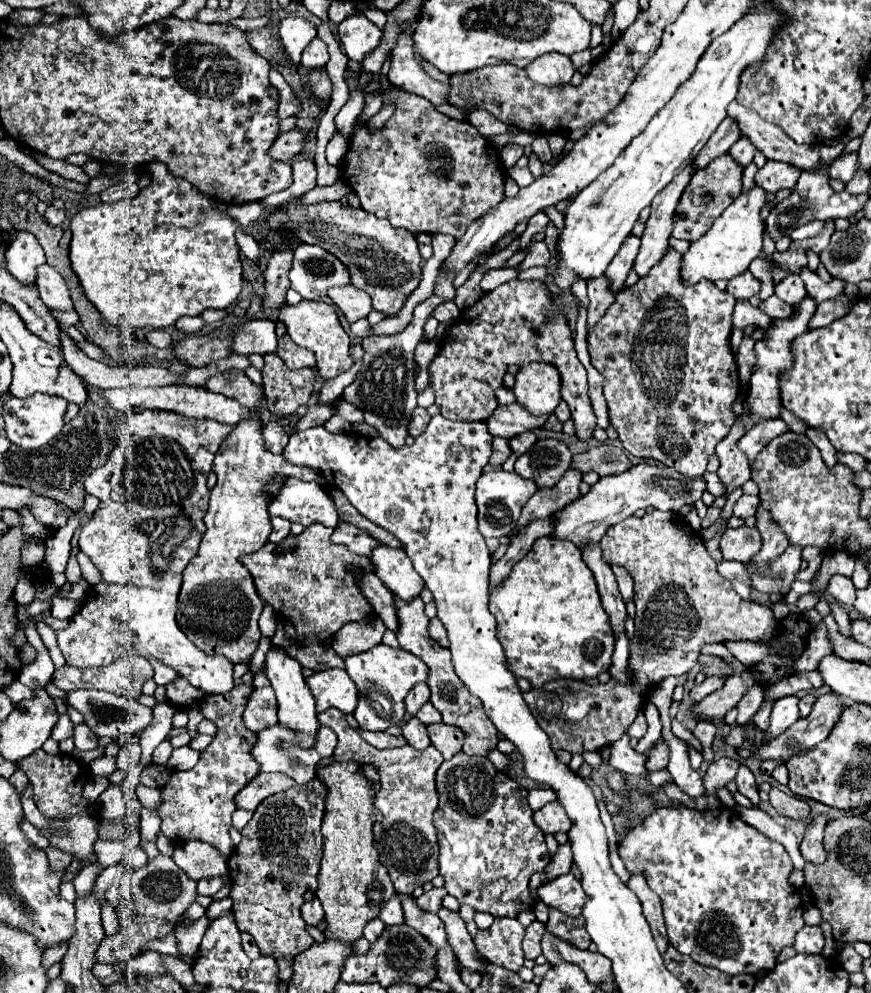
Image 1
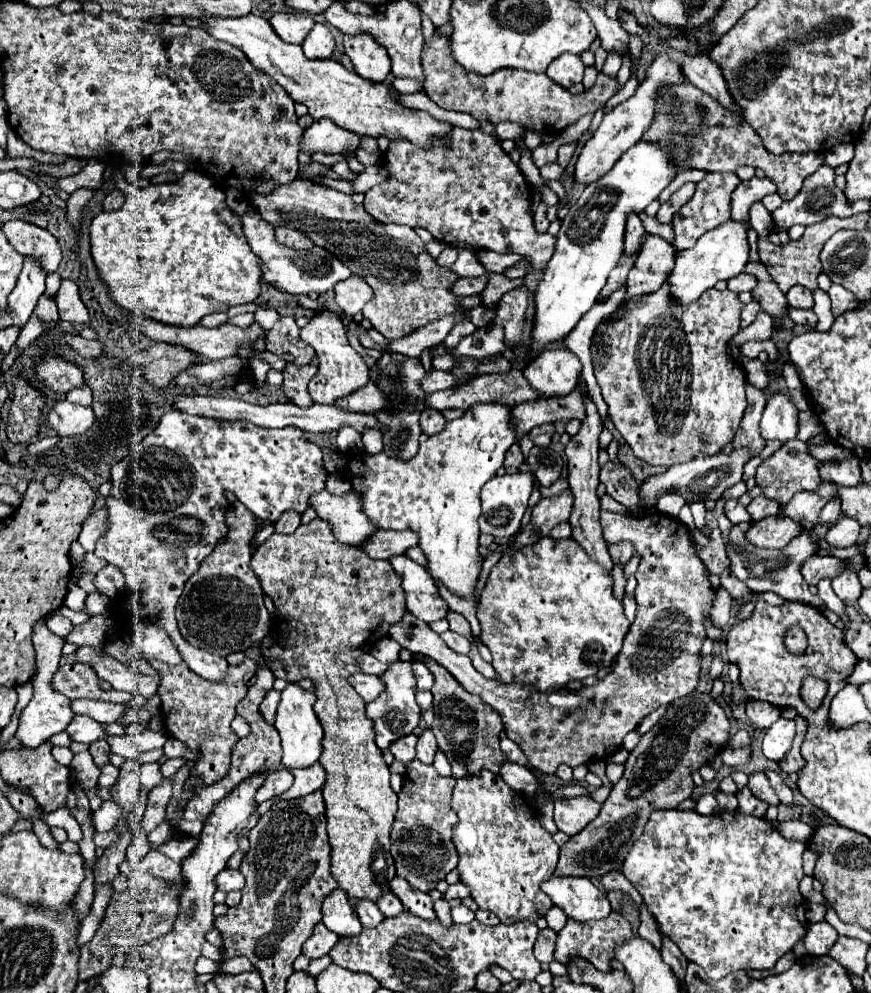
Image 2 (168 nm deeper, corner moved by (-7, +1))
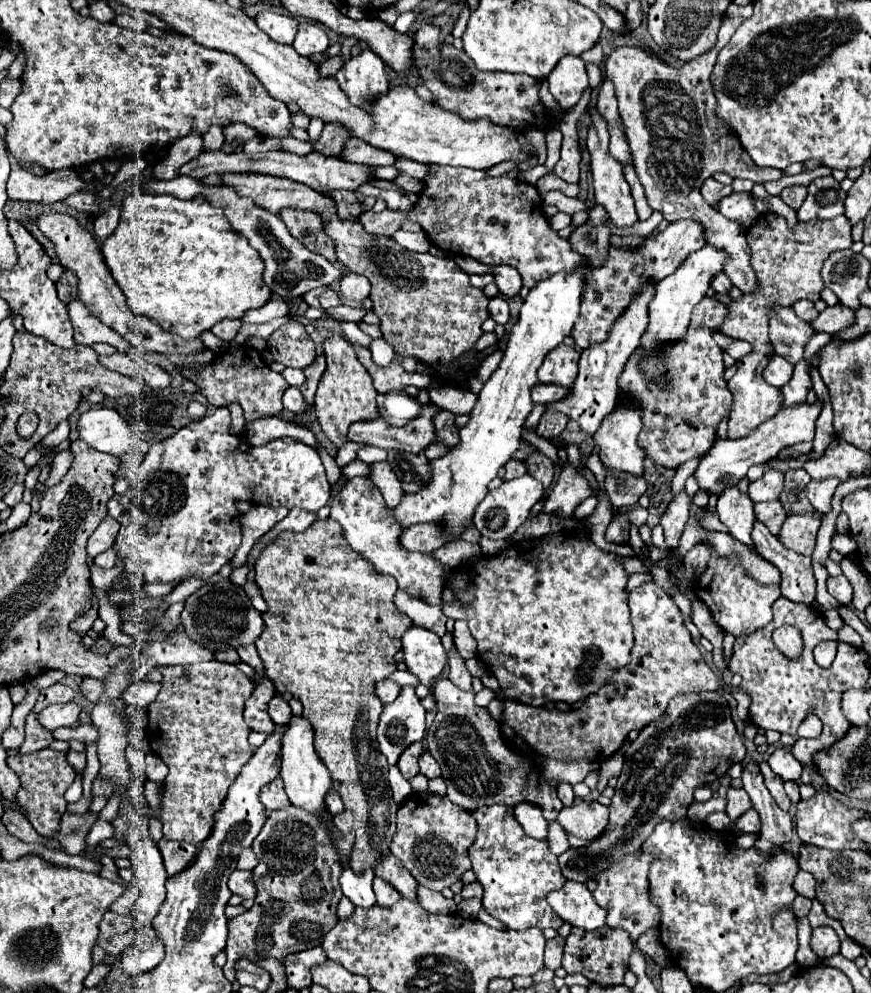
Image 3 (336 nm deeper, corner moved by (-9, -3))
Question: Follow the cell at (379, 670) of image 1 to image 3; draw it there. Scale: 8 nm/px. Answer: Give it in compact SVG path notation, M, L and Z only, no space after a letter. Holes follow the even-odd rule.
M401 687L399 697L383 707L377 741L379 751L387 757L389 765L395 765L399 755L425 735L425 709L415 695L415 687Z

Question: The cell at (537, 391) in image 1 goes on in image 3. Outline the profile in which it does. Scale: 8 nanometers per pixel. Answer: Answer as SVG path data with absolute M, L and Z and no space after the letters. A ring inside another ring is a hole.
M561 343L561 347L555 347L539 367L539 383L571 387L577 379L577 359L579 351Z

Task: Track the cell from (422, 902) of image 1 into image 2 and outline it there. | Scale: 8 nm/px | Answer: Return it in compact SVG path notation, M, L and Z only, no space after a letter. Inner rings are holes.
M461 881L459 883L455 883L455 885L449 885L449 889L447 889L447 893L445 893L445 901L451 901L451 899L455 899L455 897L459 897L459 899L465 899L465 897L469 897L469 891L467 891L467 885L463 885Z

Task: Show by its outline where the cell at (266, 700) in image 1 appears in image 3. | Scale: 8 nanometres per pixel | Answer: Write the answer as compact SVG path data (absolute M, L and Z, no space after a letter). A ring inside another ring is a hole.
M275 695L269 701L269 715L277 727L283 727L291 719L291 707L281 695Z

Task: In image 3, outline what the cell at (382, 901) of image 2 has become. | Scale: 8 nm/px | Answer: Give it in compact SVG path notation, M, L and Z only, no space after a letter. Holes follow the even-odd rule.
M379 877L373 879L373 891L377 895L377 905L381 907L391 907L397 903L397 899L401 899L401 895L397 895L397 891L393 891L393 887L389 887L389 883Z

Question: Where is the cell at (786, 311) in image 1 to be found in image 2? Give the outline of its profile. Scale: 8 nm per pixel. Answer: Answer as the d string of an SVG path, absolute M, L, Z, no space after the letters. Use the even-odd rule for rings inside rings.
M789 309L789 317L795 325L815 325L817 315L811 309Z

